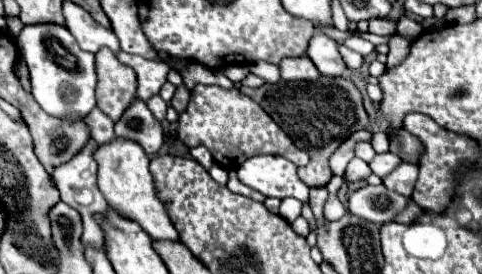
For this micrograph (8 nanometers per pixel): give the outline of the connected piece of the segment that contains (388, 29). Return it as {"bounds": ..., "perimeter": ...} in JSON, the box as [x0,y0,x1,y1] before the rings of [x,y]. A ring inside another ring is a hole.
{"bounds":[369,19,397,35],"perimeter":[[[371,19],[369,33],[375,35],[393,35],[397,31],[397,23],[393,19]]]}

